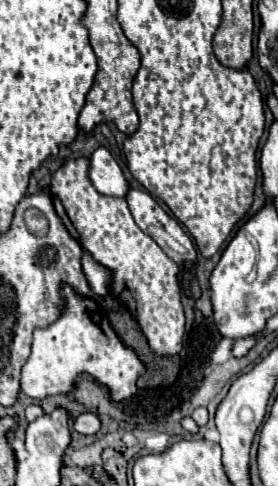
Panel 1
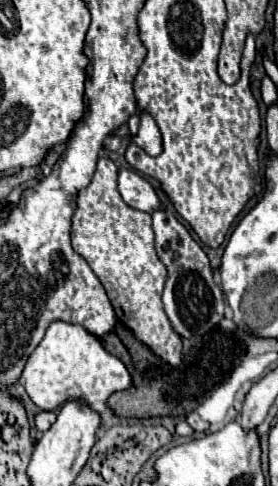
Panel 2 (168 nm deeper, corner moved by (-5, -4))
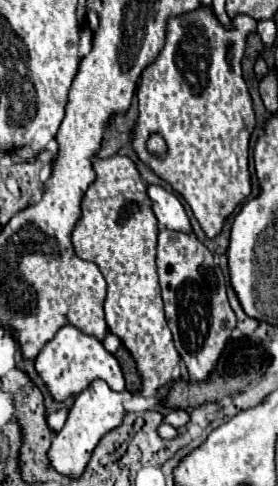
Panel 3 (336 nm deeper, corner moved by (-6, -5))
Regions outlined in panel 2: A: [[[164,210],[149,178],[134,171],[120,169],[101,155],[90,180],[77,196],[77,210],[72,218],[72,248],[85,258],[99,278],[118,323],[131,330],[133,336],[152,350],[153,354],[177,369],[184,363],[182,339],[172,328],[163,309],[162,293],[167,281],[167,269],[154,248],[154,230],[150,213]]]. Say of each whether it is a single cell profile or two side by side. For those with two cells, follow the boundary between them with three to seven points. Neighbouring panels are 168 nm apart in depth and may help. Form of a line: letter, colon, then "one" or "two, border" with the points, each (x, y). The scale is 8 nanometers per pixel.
A: two, border (120, 169), (117, 172), (117, 190), (121, 198), (131, 207), (149, 213)

